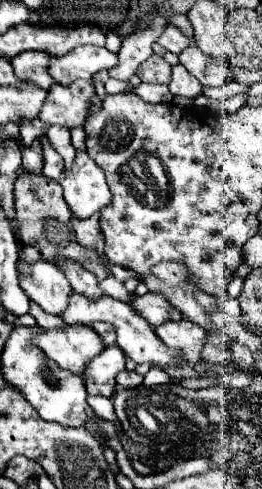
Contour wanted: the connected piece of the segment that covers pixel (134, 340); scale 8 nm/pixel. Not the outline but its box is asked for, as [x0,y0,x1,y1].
[61,292,187,370]

